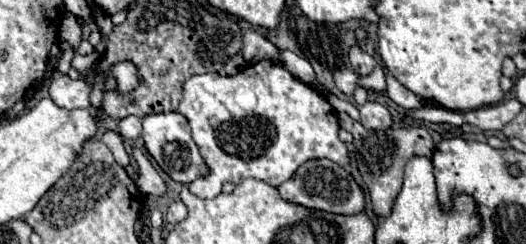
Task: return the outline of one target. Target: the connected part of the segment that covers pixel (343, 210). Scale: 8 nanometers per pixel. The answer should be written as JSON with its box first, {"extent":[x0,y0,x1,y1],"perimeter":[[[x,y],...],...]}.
{"extent":[277,159,365,215],"perimeter":[[[311,159],[303,163],[295,175],[281,183],[277,187],[279,195],[295,205],[303,205],[307,209],[319,209],[327,213],[339,213],[339,215],[357,215],[365,207],[365,197],[361,187],[355,183],[355,179],[337,163],[329,159]]]}

